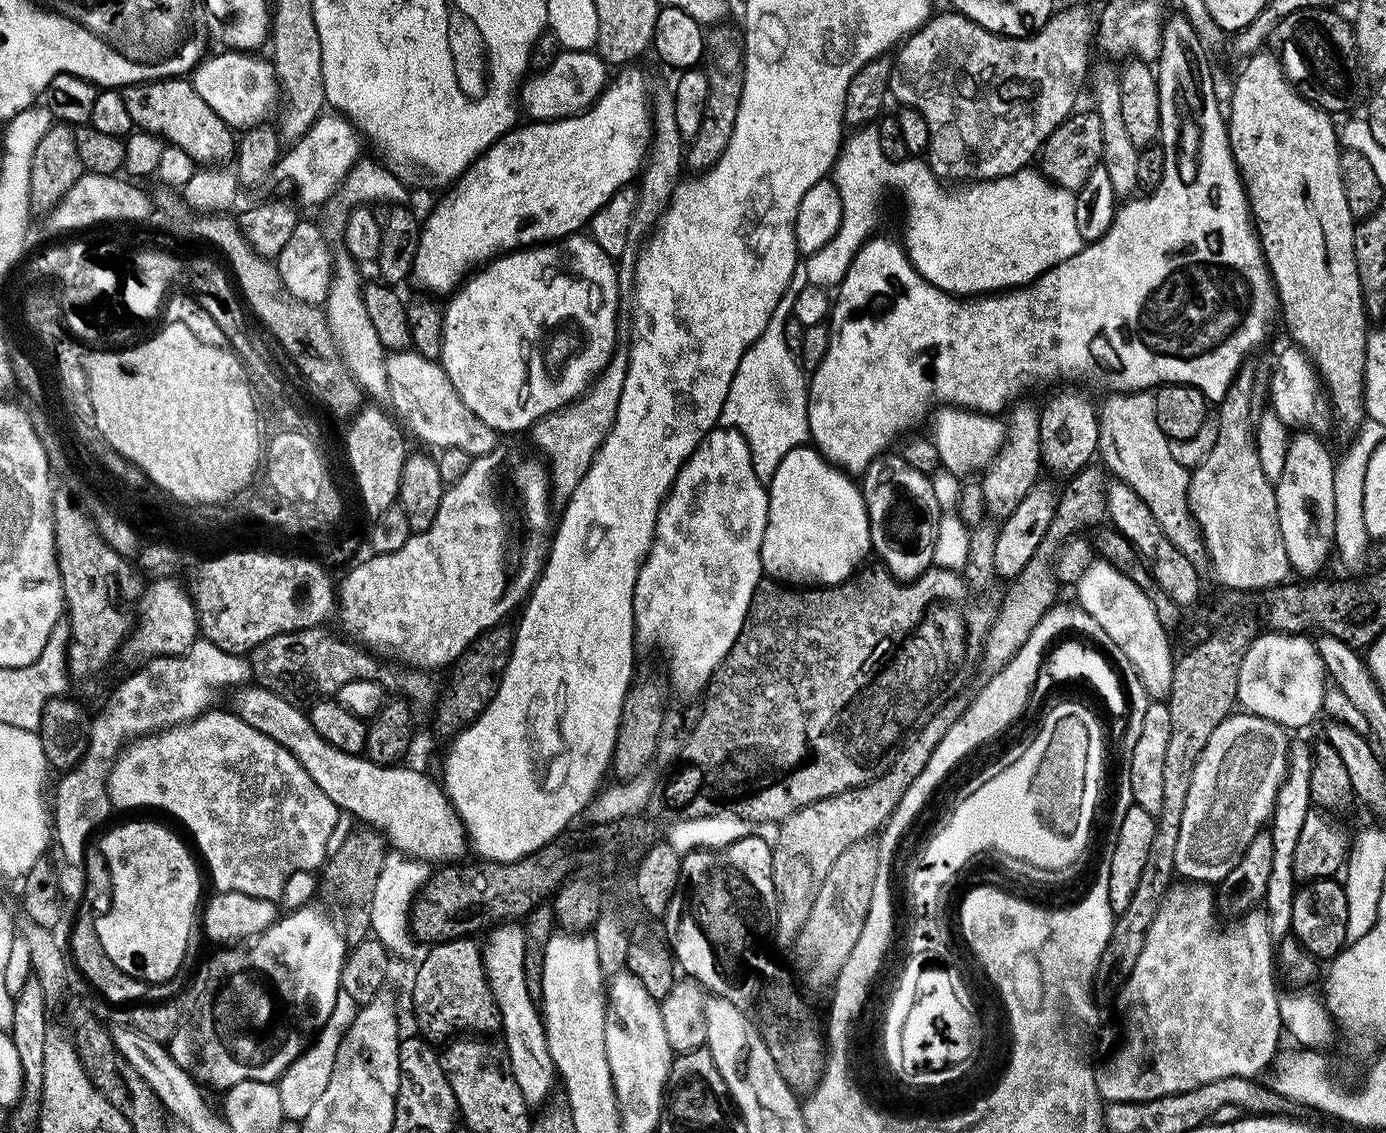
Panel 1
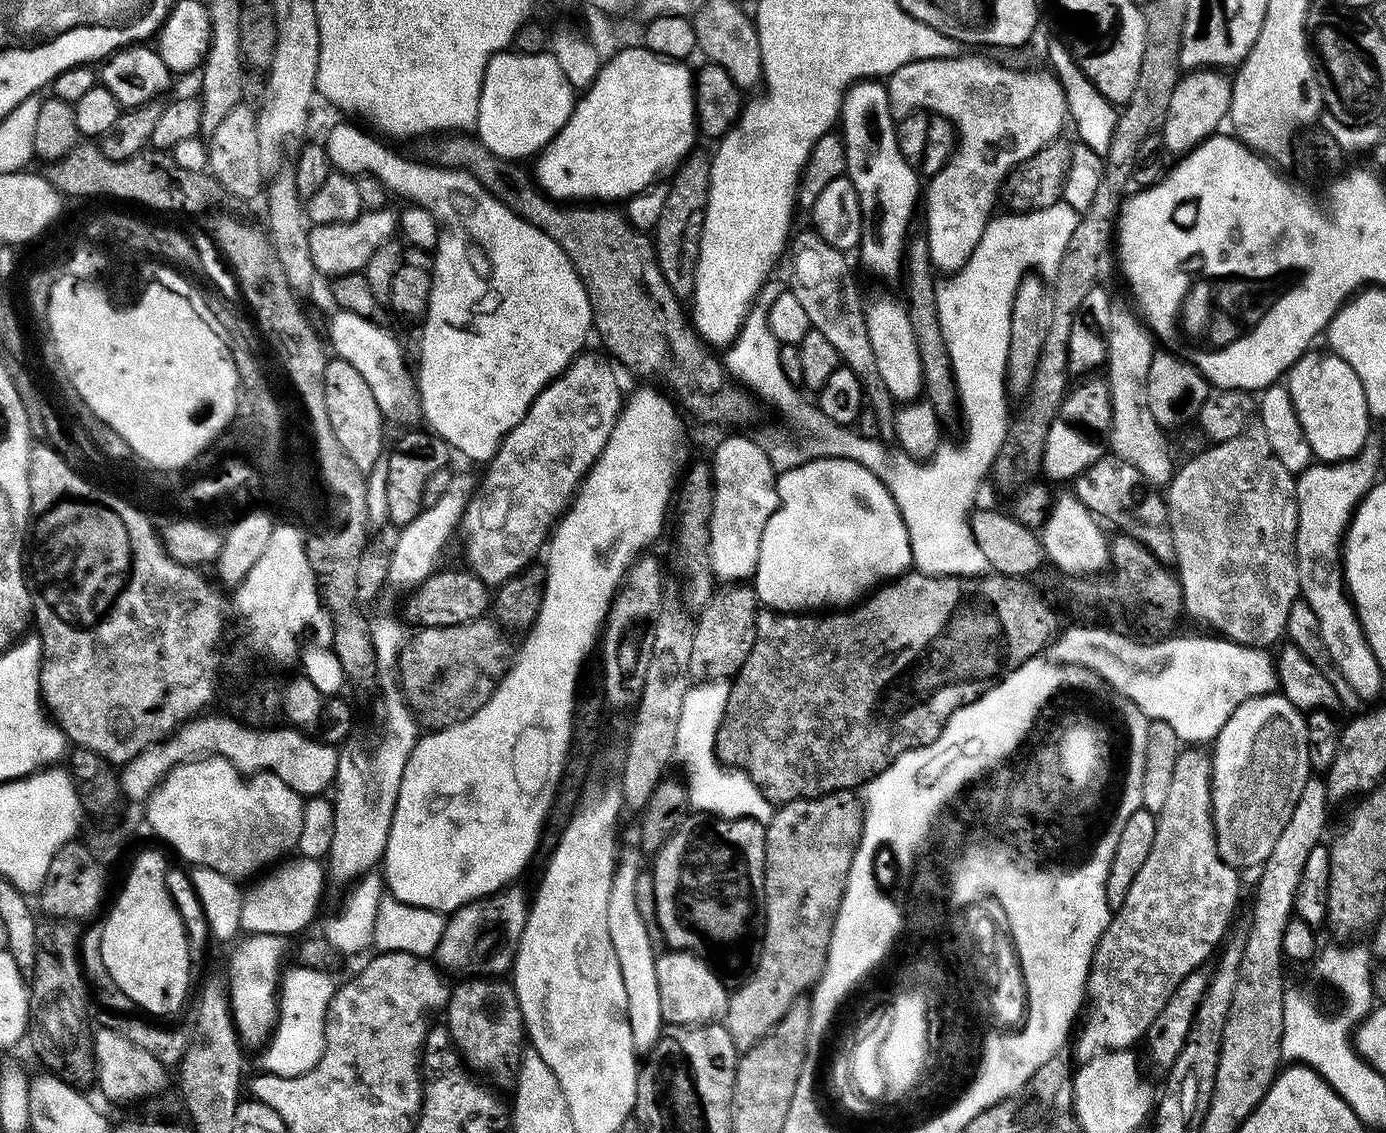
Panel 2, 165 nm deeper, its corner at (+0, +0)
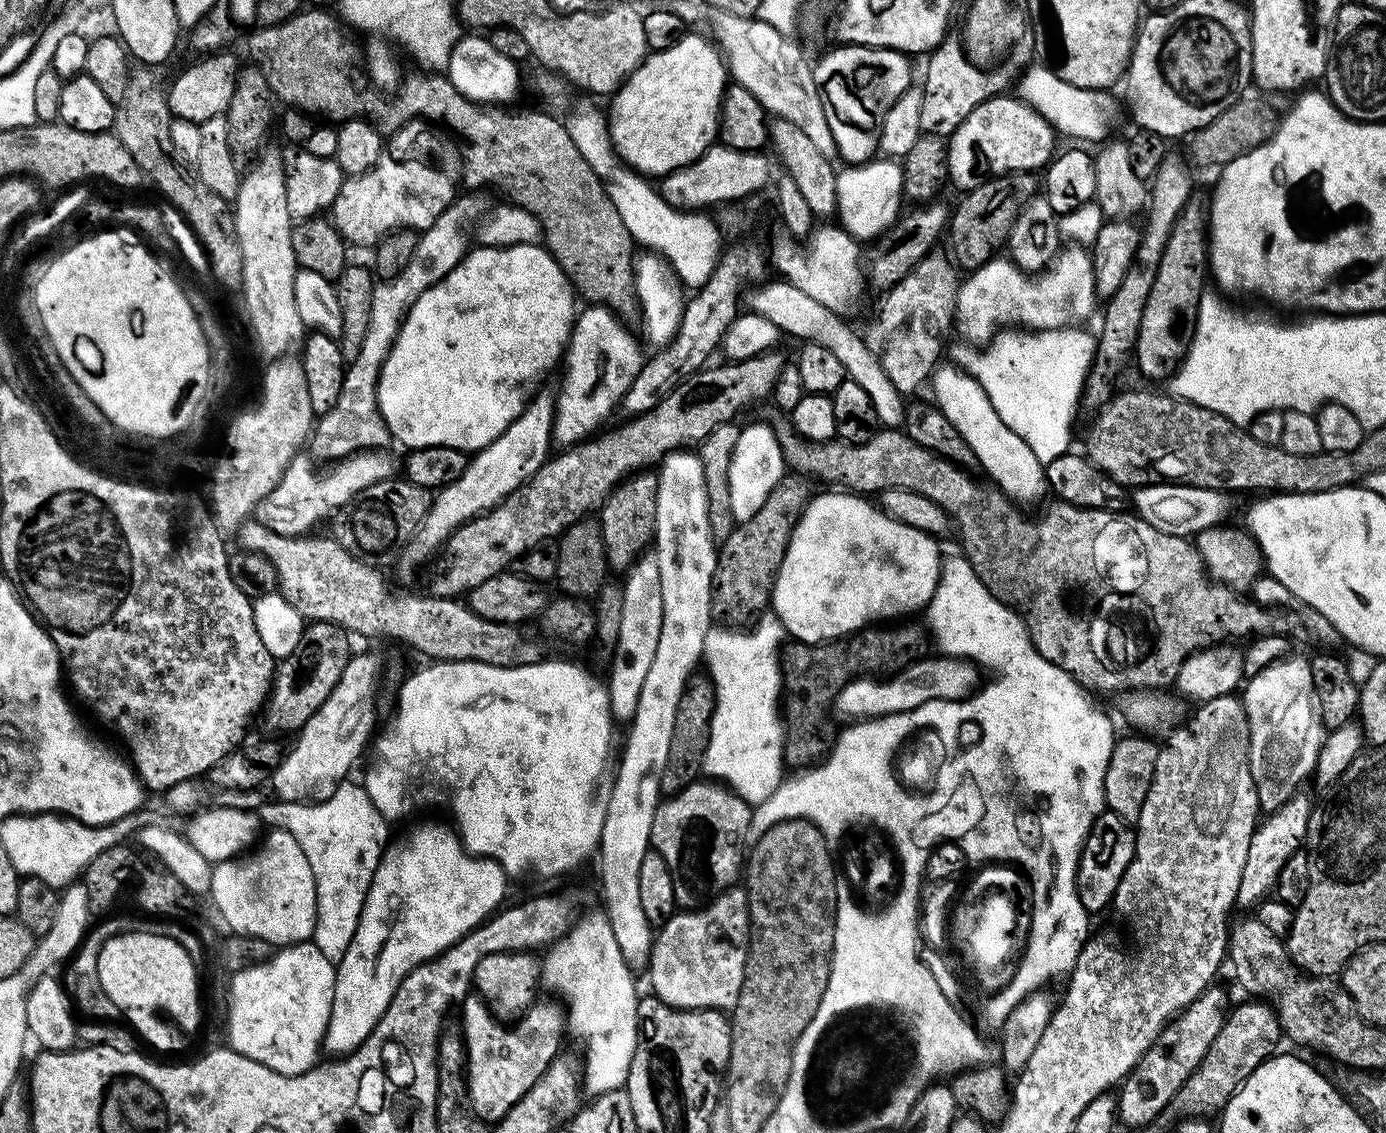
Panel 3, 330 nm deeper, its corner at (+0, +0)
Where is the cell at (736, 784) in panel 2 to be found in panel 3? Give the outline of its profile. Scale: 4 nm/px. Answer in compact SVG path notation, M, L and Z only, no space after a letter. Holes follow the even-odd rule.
M764 614L747 630L714 626L704 643L702 660L705 665L708 663L706 672L715 687L716 700L703 771L722 781L751 806L761 804L784 779L786 738L776 704L778 708L782 700L780 654L785 640L784 625L779 618Z

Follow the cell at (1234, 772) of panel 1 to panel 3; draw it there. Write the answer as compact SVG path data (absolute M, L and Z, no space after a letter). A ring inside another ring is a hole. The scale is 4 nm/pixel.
M1289 655L1266 665L1260 673L1247 677L1242 699L1248 719L1248 761L1250 774L1256 783L1256 793L1265 813L1276 812L1287 800L1301 791L1300 783L1313 775L1323 745L1326 729L1316 711L1316 687L1310 678L1310 666L1305 657Z

